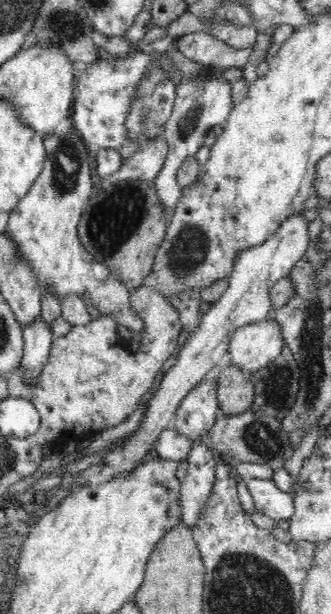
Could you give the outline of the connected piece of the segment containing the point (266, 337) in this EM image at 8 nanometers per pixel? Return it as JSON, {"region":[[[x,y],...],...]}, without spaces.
{"region":[[[255,322],[239,328],[229,344],[231,363],[245,371],[257,372],[274,362],[285,346],[284,333],[279,322]]]}

